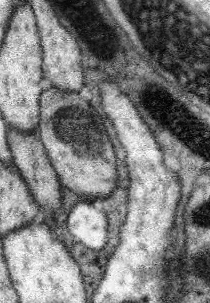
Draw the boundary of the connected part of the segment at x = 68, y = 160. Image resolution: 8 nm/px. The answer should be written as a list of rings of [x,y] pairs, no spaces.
[[[44,85],[40,95],[37,136],[43,142],[62,185],[82,199],[97,204],[107,195],[113,195],[113,189],[117,187],[117,157],[105,128],[105,117],[107,115],[102,106],[92,106],[89,101],[80,98],[79,92],[65,92],[58,87]]]

